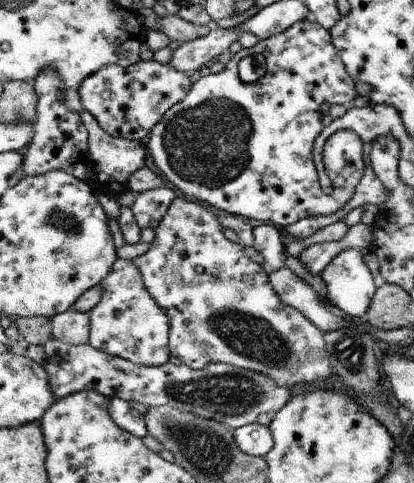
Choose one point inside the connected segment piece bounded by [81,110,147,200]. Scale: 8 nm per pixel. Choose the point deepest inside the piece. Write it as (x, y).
(116, 159)

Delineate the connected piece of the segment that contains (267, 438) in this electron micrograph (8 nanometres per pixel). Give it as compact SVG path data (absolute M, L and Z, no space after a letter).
M244 425L232 430L235 443L246 454L264 457L273 447L273 438L269 427L264 425Z

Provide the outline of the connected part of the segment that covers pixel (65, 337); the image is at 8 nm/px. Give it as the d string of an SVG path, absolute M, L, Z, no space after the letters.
M74 308L51 318L52 336L69 345L83 345L89 342L89 313Z

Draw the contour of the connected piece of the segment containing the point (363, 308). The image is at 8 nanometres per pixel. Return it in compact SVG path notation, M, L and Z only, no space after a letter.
M348 248L340 251L340 254L323 268L320 275L326 287L326 304L348 319L364 319L376 292L376 286L368 266L362 260L360 250Z

